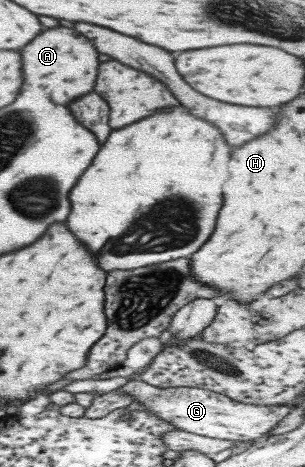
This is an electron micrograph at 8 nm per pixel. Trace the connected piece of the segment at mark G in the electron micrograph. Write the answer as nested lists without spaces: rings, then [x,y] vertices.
[[[129,380],[119,389],[129,395],[140,408],[185,432],[233,442],[253,442],[267,438],[270,431],[287,414],[289,408],[280,405],[261,406],[230,400],[215,392],[197,388],[155,388],[139,380]]]

